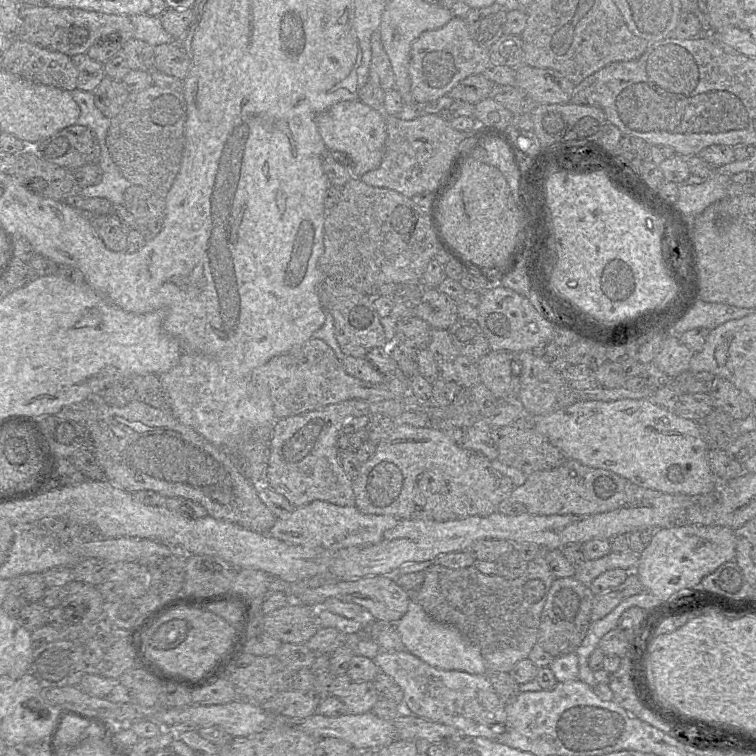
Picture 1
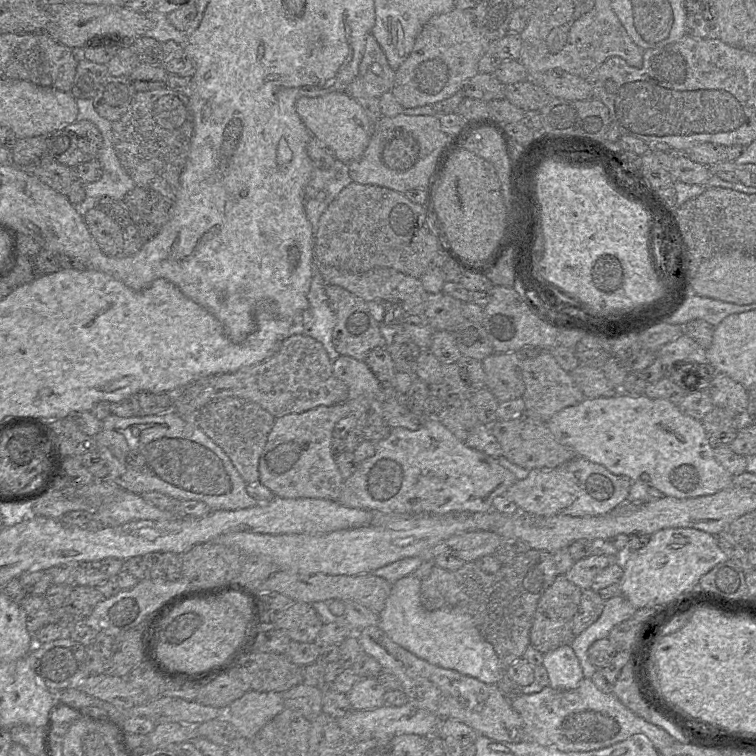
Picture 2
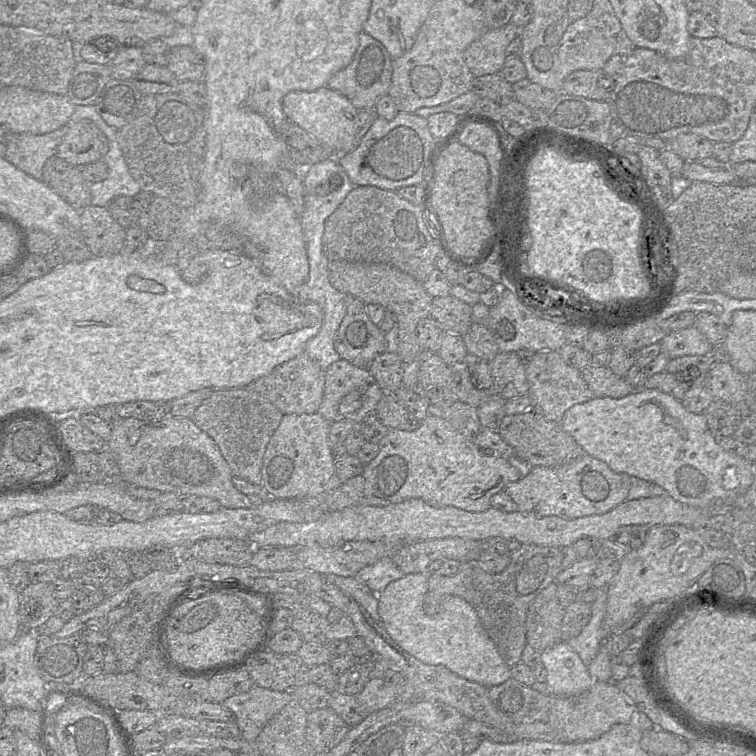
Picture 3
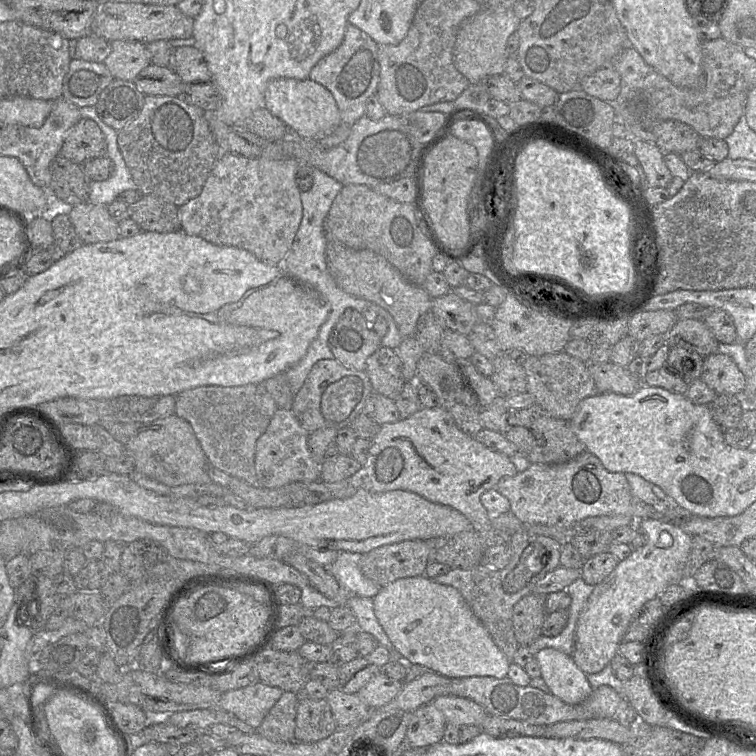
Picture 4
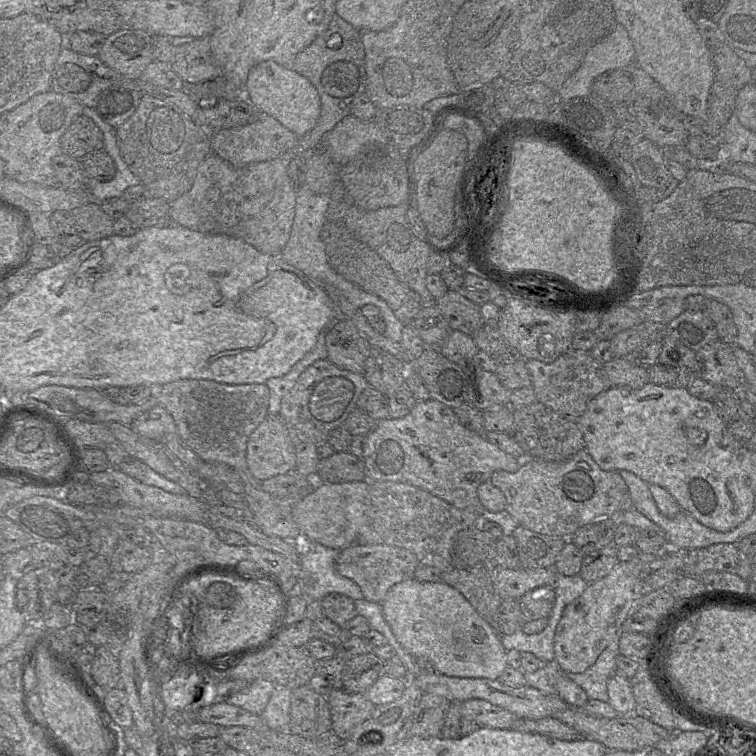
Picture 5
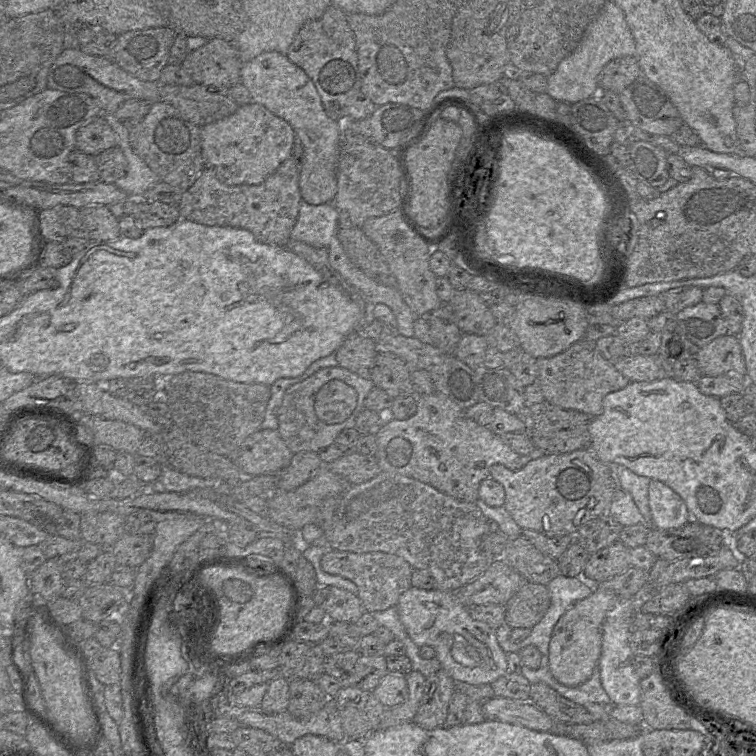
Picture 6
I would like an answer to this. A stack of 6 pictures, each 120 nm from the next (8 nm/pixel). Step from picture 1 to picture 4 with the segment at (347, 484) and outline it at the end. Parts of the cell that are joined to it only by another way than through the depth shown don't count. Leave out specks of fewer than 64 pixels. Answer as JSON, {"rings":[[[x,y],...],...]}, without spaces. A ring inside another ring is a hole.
{"rings":[[[277,408],[267,429],[256,443],[255,470],[261,487],[272,489],[292,482],[316,481],[320,478],[321,464],[312,457],[308,437],[309,433],[291,409]]]}

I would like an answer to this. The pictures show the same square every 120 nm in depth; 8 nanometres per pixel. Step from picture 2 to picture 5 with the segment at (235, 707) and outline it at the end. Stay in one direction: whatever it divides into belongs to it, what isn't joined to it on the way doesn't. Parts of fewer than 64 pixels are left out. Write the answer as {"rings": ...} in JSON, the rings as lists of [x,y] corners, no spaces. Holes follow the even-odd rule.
{"rings":[[[259,678],[249,684],[242,691],[228,697],[225,702],[238,706],[256,715],[261,715],[265,709],[275,684],[266,678]]]}

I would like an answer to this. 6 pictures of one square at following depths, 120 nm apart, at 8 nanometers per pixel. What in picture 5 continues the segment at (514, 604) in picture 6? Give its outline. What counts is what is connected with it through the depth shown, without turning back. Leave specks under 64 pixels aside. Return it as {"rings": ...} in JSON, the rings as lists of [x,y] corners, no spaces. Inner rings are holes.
{"rings":[[[542,586],[525,593],[519,601],[522,622],[548,618],[555,604],[553,586]]]}

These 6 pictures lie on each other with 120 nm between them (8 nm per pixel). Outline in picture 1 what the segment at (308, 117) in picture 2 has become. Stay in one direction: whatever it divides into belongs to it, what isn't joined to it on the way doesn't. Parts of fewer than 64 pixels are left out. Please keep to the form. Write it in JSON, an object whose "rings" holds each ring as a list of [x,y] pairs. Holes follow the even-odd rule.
{"rings":[[[360,100],[338,102],[318,113],[316,126],[328,151],[338,151],[353,159],[350,169],[353,177],[361,177],[368,171],[379,167],[385,154],[387,138],[386,116]]]}

